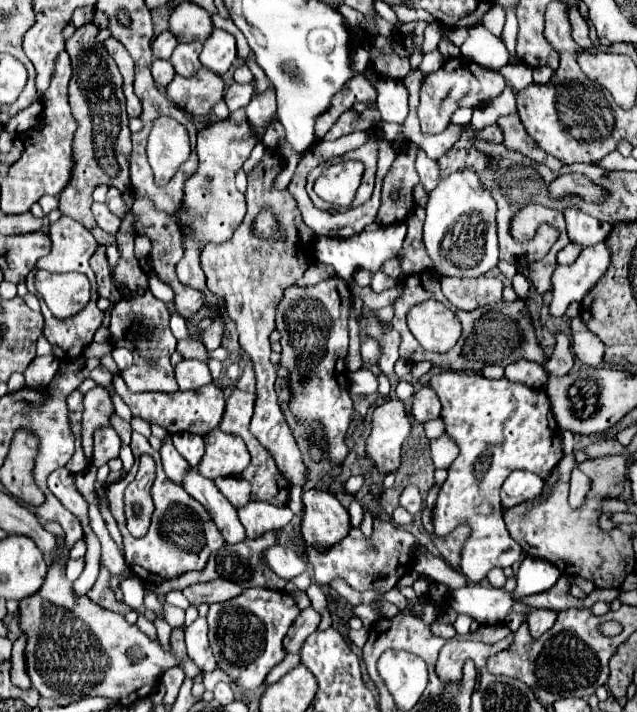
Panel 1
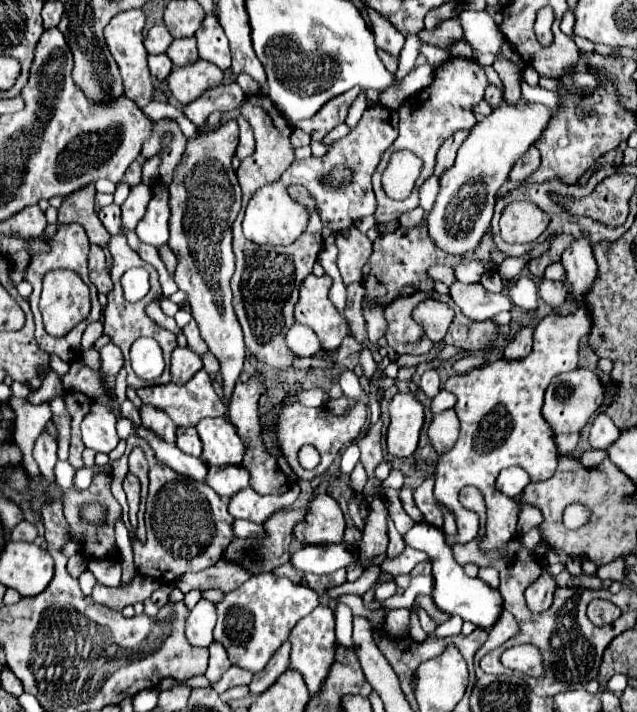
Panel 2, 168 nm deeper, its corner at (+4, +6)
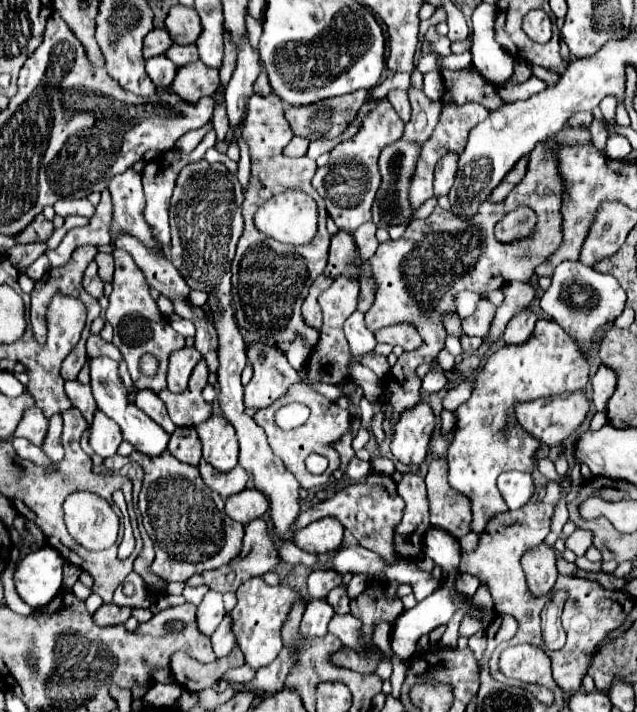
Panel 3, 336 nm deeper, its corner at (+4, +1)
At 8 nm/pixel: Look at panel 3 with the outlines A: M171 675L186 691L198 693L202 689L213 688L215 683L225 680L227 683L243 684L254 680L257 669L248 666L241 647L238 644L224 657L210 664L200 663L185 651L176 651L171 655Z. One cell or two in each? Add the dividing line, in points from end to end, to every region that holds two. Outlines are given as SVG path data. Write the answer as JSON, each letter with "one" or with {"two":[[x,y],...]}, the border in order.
{"A":{"two":[[245,664],[230,668],[222,676],[223,679]]}}

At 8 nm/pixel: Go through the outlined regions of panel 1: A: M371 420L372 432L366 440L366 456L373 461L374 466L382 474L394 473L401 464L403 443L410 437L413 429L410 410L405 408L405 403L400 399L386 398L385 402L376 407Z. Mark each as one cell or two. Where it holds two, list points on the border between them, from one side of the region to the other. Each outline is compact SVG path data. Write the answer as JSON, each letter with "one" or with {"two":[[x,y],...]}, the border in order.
{"A":"one"}

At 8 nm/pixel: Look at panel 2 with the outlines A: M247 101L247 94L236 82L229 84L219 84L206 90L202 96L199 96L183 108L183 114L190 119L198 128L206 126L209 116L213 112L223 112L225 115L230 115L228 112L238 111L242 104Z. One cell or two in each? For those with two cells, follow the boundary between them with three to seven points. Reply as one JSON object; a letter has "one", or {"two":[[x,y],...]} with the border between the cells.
{"A":"one"}

